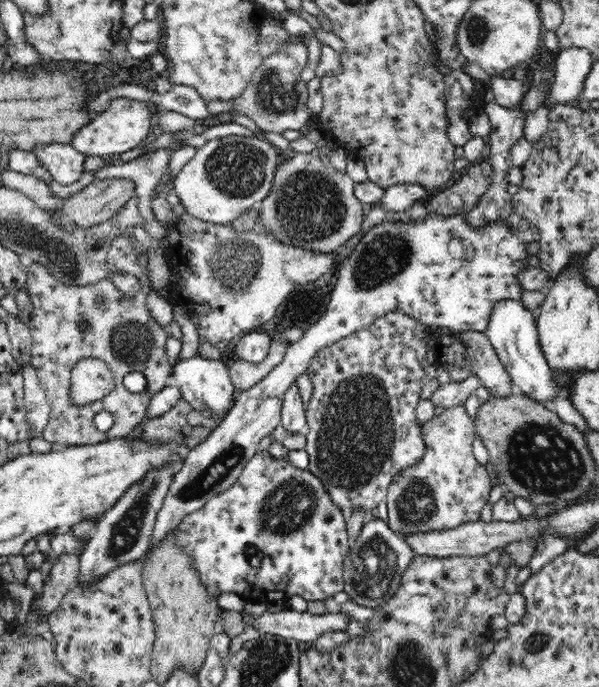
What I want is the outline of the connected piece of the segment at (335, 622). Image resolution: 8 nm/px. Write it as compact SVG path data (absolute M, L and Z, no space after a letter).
M288 608L270 613L266 611L259 617L252 617L243 613L245 624L254 626L257 630L276 634L287 639L299 641L303 646L312 644L318 640L325 632L338 631L347 632L352 616L345 612L336 614L325 612L323 614L311 614L308 610L304 612Z

